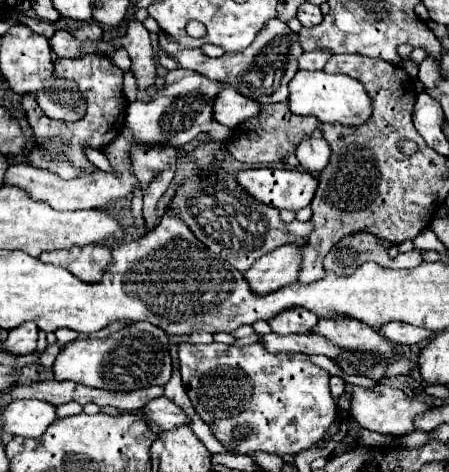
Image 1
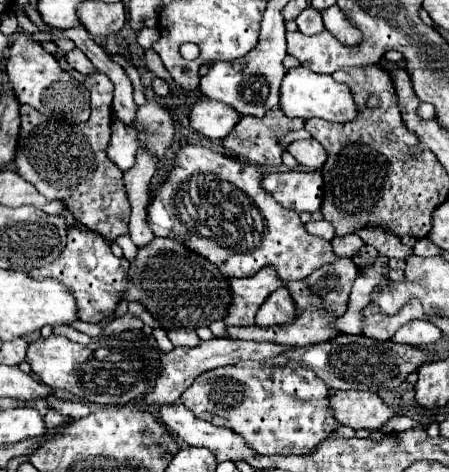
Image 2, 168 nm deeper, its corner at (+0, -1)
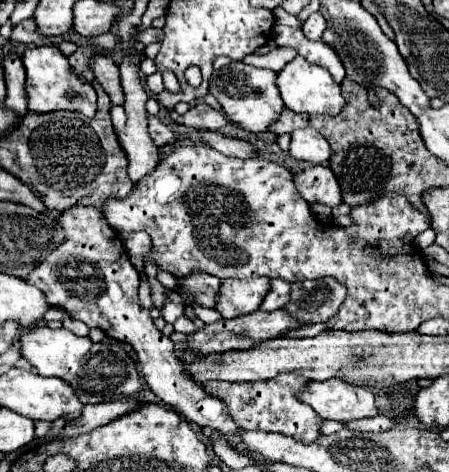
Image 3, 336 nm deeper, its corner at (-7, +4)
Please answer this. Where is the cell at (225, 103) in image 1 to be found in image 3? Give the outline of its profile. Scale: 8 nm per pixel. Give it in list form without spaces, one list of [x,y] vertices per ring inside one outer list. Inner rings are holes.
[[[199,104],[195,108],[189,108],[183,116],[173,112],[171,118],[177,124],[185,124],[197,130],[221,130],[227,124],[227,118],[215,108],[211,108],[209,104]]]

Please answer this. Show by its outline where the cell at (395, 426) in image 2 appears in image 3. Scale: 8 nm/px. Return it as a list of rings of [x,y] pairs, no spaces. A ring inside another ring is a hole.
[[[373,416],[373,418],[365,418],[365,420],[355,420],[355,422],[347,422],[345,424],[351,430],[361,430],[361,432],[383,432],[387,428],[393,428],[395,422],[383,416]]]

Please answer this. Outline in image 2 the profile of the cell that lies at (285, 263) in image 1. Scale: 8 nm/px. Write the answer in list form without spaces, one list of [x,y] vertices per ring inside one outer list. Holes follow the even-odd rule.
[[[262,267],[256,275],[250,275],[248,279],[230,279],[232,289],[232,305],[224,319],[226,325],[236,327],[248,327],[256,325],[254,315],[258,307],[266,300],[268,295],[286,283],[276,275],[274,267]]]

